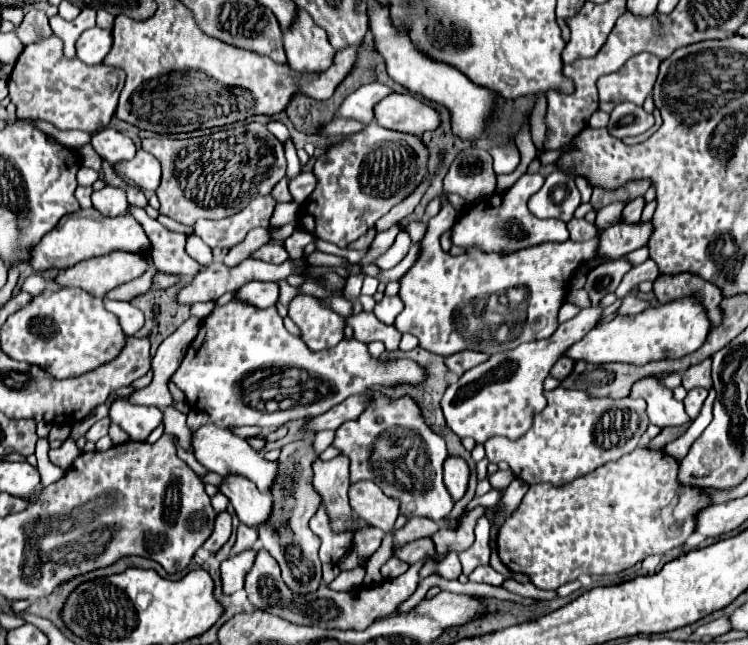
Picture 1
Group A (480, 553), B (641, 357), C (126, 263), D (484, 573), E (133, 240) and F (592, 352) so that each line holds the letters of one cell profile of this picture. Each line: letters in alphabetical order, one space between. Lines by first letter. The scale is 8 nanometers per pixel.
A
B F
C
D
E

